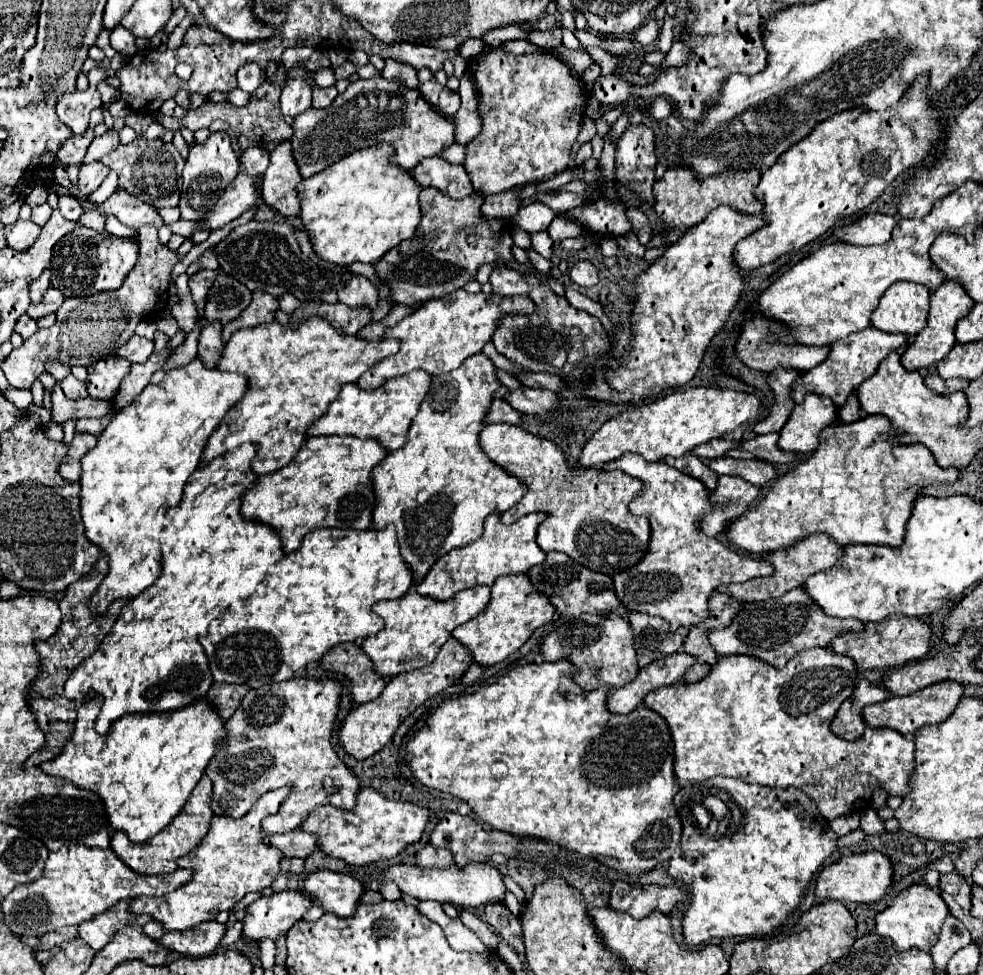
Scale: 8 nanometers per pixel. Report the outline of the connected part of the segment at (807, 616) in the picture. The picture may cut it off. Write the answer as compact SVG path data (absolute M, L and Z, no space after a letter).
M794 588L776 600L744 604L728 628L710 634L710 642L718 654L756 656L776 668L782 668L788 660L792 660L802 650L816 648L816 646L826 648L832 638L850 630L858 632L862 628L864 624L860 620L854 618L842 620L842 618L826 616L826 612L822 612L822 608L818 608L818 604L810 600L804 588Z

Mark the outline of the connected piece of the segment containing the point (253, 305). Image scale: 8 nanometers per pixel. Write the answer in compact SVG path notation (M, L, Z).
M252 292L252 302L246 308L246 312L242 312L242 316L238 316L236 320L228 322L222 330L222 340L228 340L232 336L232 332L240 330L240 328L252 328L264 322L272 322L274 314L278 310L278 298L266 294L266 292Z

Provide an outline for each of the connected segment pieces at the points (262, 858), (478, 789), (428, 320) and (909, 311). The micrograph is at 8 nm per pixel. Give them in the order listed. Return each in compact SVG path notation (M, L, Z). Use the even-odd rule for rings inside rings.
M288 786L262 794L252 810L242 818L214 816L202 844L194 852L178 860L180 868L194 870L194 878L166 896L140 896L132 902L130 910L134 914L150 914L154 920L164 924L166 932L186 930L204 920L214 920L218 910L230 910L248 892L260 892L268 888L278 876L284 854L282 850L264 844L264 832L260 822L268 814L276 814L278 804L282 804L288 794Z
M556 660L556 662L544 662L544 664L526 664L512 668L508 674L504 674L498 682L478 690L476 694L460 696L454 700L442 702L436 712L428 718L426 726L408 742L408 764L414 770L416 778L436 790L450 792L456 798L462 798L472 806L472 812L478 814L482 822L486 822L490 828L510 832L516 836L536 836L542 840L558 842L560 846L568 850L576 850L584 856L592 856L600 860L602 864L614 868L614 870L624 870L628 874L642 874L646 870L656 868L662 862L668 862L670 856L674 854L674 848L680 842L682 836L682 822L678 818L678 808L674 808L674 794L680 792L680 784L674 776L674 740L670 736L670 726L662 716L658 716L654 710L646 706L638 706L634 712L626 716L616 716L608 710L606 700L608 700L608 690L610 688L598 688L598 692L582 692L582 688L576 690L578 684L570 680L570 672L576 671L573 664L566 664L566 660ZM502 764L504 770L494 772L494 766Z
M466 290L452 292L450 296L428 300L410 316L404 316L402 322L388 328L384 336L400 338L400 352L388 358L382 358L374 368L364 372L358 380L358 386L364 390L374 390L386 380L412 372L416 368L426 370L428 374L442 374L458 368L462 360L472 354L482 352L482 348L492 340L492 334L498 326L498 320L506 314L526 314L534 312L534 302L524 296L500 296L500 294L470 294Z
M896 282L892 284L878 310L872 314L872 326L884 332L900 332L914 336L926 326L930 290L916 282Z

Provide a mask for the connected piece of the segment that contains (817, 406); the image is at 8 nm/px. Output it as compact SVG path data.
M806 394L802 404L796 404L792 416L780 430L778 446L790 452L812 454L818 448L822 428L828 428L836 422L838 406L826 396Z

